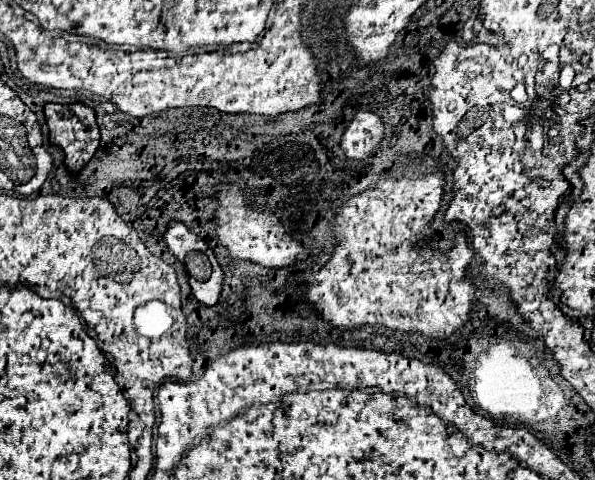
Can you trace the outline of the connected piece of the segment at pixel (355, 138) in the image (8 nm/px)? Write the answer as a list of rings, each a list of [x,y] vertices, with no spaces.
[[[357,111],[347,125],[341,147],[351,159],[367,159],[375,153],[375,147],[383,139],[383,121],[369,111]]]

